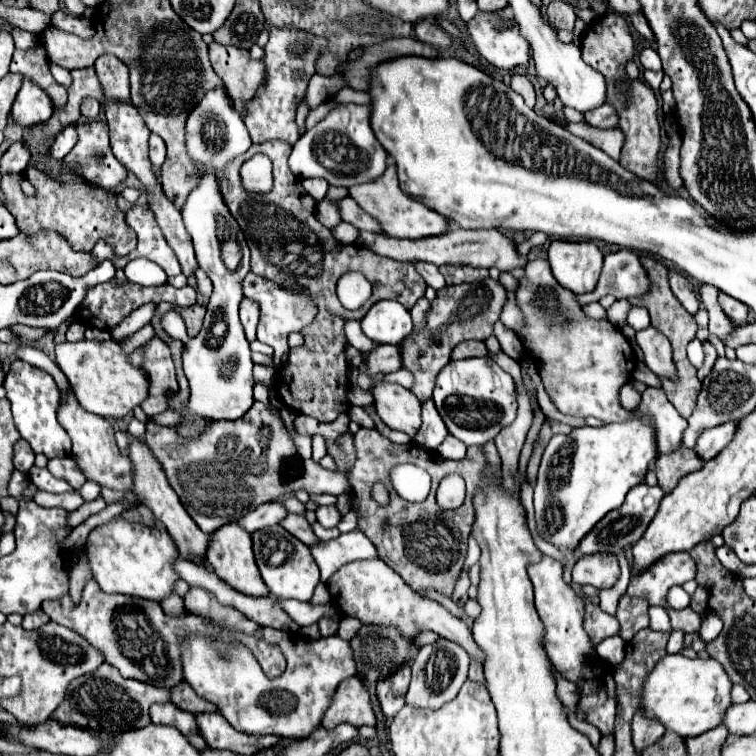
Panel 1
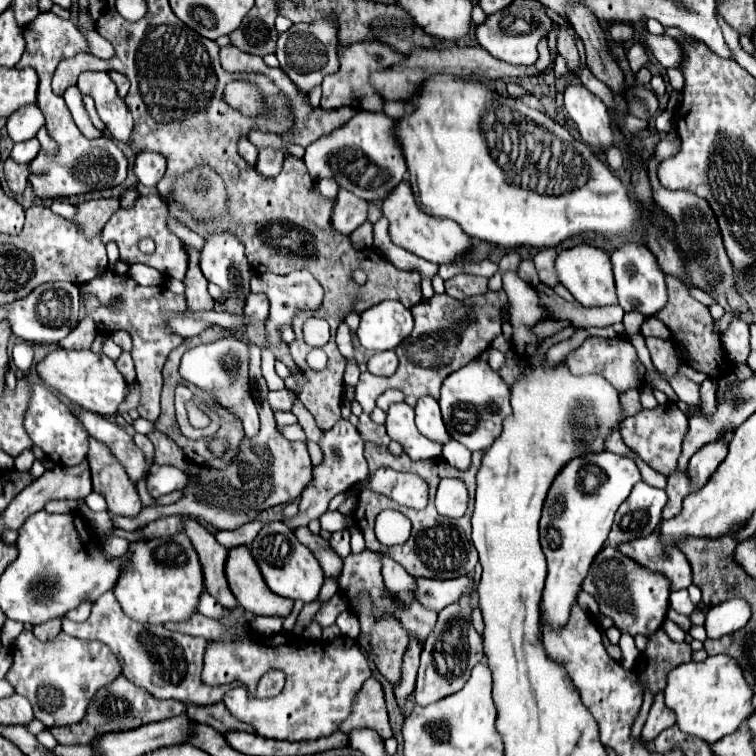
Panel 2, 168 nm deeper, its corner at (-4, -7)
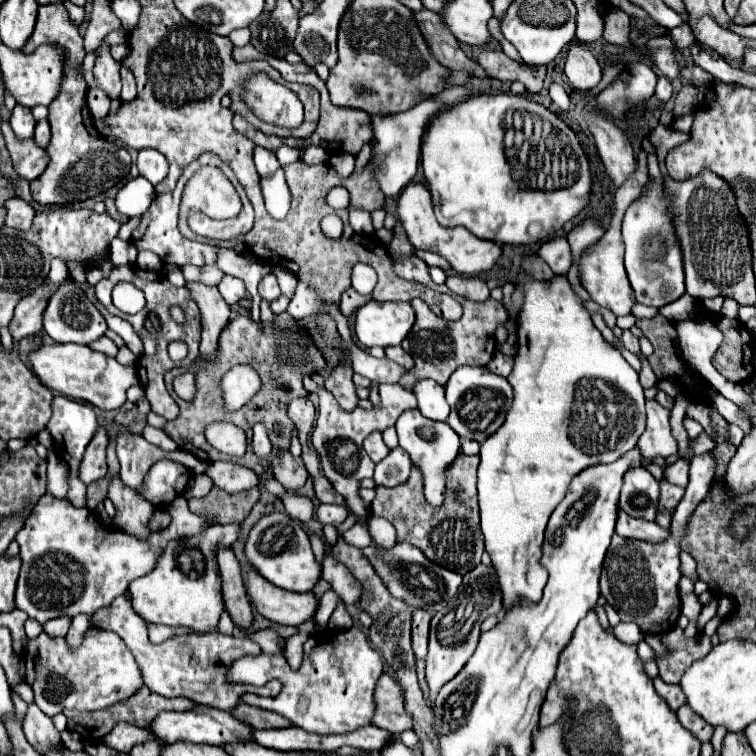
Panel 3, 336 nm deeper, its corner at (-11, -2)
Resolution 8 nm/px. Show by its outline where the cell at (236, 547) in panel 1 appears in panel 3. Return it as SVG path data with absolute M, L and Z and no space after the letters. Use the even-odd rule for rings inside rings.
M254 569L248 571L248 595L260 615L276 625L302 625L314 617L318 599L310 593L290 593L262 579Z

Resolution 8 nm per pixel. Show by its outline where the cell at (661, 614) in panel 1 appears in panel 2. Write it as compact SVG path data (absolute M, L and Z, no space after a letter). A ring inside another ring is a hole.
M663 622L663 626L661 626L663 630L665 630L665 634L671 638L671 640L677 640L677 642L681 642L683 640L683 636L685 636L685 632L675 624L675 622Z

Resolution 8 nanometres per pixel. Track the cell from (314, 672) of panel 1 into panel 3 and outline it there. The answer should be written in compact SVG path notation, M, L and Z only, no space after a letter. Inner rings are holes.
M342 629L316 633L304 643L304 663L300 671L292 671L284 655L258 655L242 657L234 661L228 671L230 681L264 685L270 679L282 681L282 691L276 697L244 695L242 701L260 709L276 711L290 719L296 727L310 733L352 733L360 727L372 725L374 717L374 687L378 677L384 673L384 661L378 651L372 649L362 629Z

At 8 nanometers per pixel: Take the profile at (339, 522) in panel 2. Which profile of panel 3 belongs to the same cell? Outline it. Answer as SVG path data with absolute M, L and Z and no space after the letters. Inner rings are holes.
M320 505L316 515L322 525L338 527L348 517L348 509L344 505Z

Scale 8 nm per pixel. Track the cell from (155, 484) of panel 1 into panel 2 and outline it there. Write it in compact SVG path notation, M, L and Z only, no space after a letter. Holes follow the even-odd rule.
M183 516L185 520L185 534L189 536L201 568L203 568L203 580L205 580L205 590L227 610L233 610L237 606L235 596L231 594L227 580L225 580L225 558L227 558L227 548L217 544L215 536L207 530L201 528L201 524L197 524L193 520L193 516Z

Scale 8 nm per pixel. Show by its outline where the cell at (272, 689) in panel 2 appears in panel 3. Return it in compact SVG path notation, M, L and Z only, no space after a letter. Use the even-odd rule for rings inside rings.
M124 595L116 597L110 607L104 607L96 615L92 615L92 623L98 625L100 629L110 629L120 635L120 639L126 643L126 647L136 657L140 671L144 675L146 687L150 687L152 691L156 691L164 697L186 697L198 705L232 711L232 707L236 707L240 703L244 693L256 693L262 697L276 697L276 693L280 693L282 683L278 679L272 679L262 687L230 683L226 679L228 667L232 667L232 663L236 659L240 659L244 655L262 653L258 643L254 643L248 637L234 637L234 635L228 637L228 635L222 635L220 631L214 631L214 633L206 633L206 635L174 635L166 643L154 645L148 639L146 621L140 619L140 615L136 615L132 611L132 605L128 603L128 599Z

